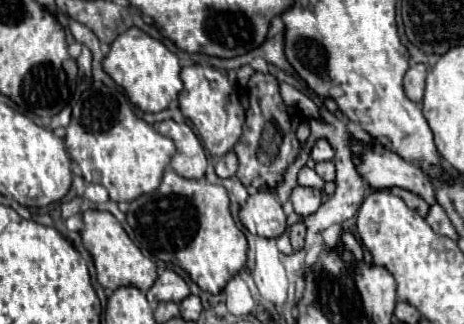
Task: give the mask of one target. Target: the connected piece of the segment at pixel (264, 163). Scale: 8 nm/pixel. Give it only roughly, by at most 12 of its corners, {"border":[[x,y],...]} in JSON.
{"border":[[273,75],[249,79],[237,179],[275,189],[301,153]]}

